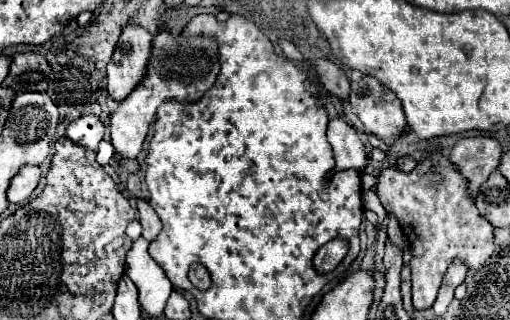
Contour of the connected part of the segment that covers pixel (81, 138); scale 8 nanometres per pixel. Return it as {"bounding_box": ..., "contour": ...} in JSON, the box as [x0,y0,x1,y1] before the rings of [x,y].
{"bounding_box":[65,115,105,151],"contour":[[[95,115],[79,117],[79,119],[73,121],[73,123],[67,127],[67,131],[65,131],[65,135],[67,135],[73,143],[83,145],[83,147],[87,147],[87,149],[91,149],[91,151],[97,151],[97,145],[99,145],[99,141],[103,139],[103,133],[105,133],[105,127],[103,127],[101,119],[95,117]]]}

